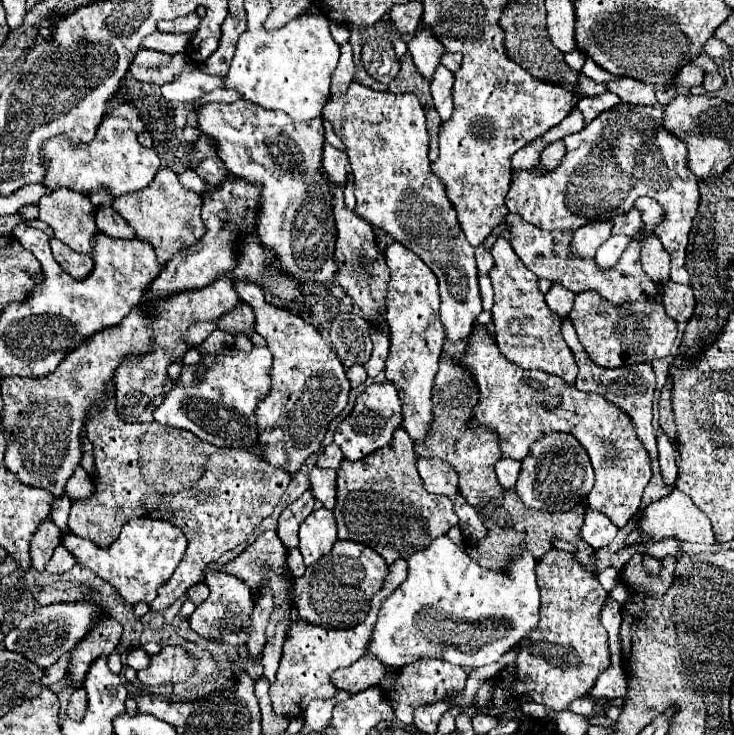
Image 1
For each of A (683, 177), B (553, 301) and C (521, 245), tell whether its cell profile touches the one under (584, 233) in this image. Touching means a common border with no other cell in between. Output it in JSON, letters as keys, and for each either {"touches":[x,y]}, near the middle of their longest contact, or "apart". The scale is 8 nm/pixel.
{"A":{"touches":[591,222]},"B":"apart","C":{"touches":[576,255]}}

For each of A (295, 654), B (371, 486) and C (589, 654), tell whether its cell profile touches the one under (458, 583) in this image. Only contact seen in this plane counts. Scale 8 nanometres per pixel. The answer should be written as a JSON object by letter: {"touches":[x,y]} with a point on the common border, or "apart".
{"A":{"touches":[384,600]},"B":{"touches":[426,547]},"C":{"touches":[540,604]}}

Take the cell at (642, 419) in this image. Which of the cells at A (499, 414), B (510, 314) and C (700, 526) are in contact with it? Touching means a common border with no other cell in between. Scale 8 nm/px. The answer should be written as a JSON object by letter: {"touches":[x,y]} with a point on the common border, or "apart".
{"A":{"touches":[635,430]},"B":{"touches":[570,350]},"C":{"touches":[656,500]}}

